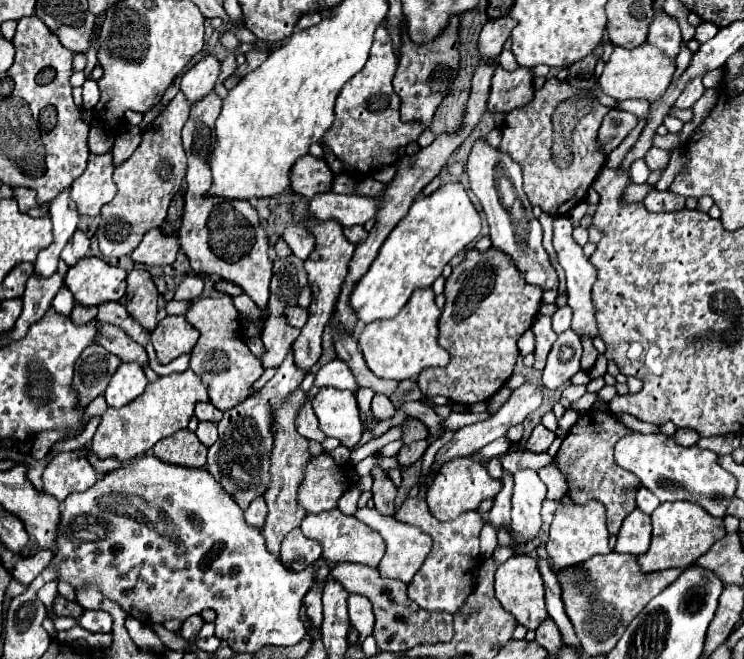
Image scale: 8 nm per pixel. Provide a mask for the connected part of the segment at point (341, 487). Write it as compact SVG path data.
M328 452L310 456L304 466L304 480L298 486L298 502L308 514L334 510L340 496L352 488L350 464L336 464Z

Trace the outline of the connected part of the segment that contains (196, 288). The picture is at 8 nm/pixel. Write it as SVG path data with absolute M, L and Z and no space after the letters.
M186 276L174 292L174 300L196 300L202 294L204 280L200 276Z

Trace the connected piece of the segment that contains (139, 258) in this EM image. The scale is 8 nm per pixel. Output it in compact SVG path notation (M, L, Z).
M160 228L150 230L140 246L130 254L134 262L146 264L146 266L168 266L176 260L176 254L180 250L176 234L164 236Z

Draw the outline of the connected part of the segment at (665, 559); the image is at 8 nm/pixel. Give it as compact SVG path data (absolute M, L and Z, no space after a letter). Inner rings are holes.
M664 502L652 512L652 542L648 552L638 556L642 572L656 572L666 568L688 568L692 566L708 548L726 534L724 522L708 514L702 506L694 502Z

